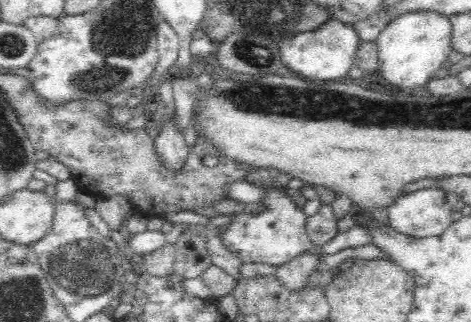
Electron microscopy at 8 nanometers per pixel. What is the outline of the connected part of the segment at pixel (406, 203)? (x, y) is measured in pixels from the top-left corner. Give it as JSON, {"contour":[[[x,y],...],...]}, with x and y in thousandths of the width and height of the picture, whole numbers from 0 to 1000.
{"contour":[[[919,581],[841,615],[824,640],[826,699],[881,739],[936,730],[962,689],[947,609]]]}

